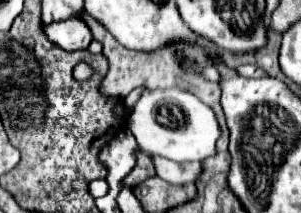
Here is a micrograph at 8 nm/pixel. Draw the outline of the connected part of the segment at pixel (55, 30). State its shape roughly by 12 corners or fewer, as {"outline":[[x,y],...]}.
{"outline":[[81,18],[43,26],[47,38],[69,52],[93,40]]}

